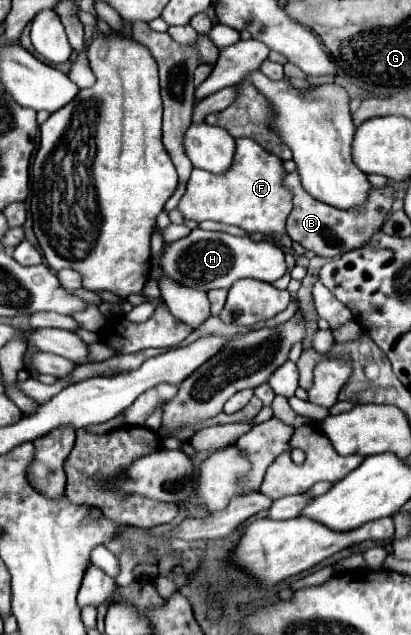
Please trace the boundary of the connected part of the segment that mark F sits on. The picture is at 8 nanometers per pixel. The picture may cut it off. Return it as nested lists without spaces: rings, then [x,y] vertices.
[[[238,138],[236,154],[228,172],[210,174],[206,170],[192,170],[186,192],[178,202],[178,210],[186,220],[214,220],[222,224],[232,224],[250,234],[260,232],[262,236],[272,238],[284,248],[290,248],[292,240],[286,234],[286,218],[292,210],[294,194],[290,188],[284,188],[284,176],[286,170],[280,158],[266,152],[250,138]]]

